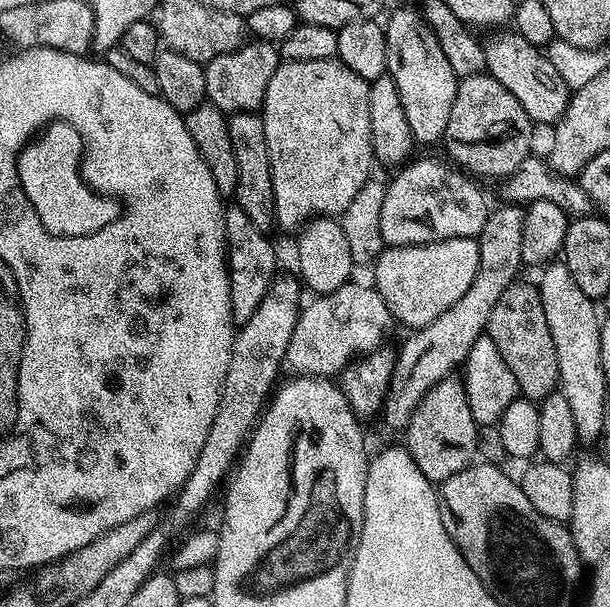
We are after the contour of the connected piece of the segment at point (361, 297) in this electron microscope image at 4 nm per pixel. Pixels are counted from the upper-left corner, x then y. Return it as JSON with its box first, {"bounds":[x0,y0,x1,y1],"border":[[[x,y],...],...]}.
{"bounds":[283,284,393,379],"border":[[[355,284],[337,287],[337,291],[316,296],[312,305],[302,306],[283,360],[288,374],[331,379],[342,374],[353,359],[384,348],[383,337],[390,335],[393,326],[389,307],[370,284]]]}

